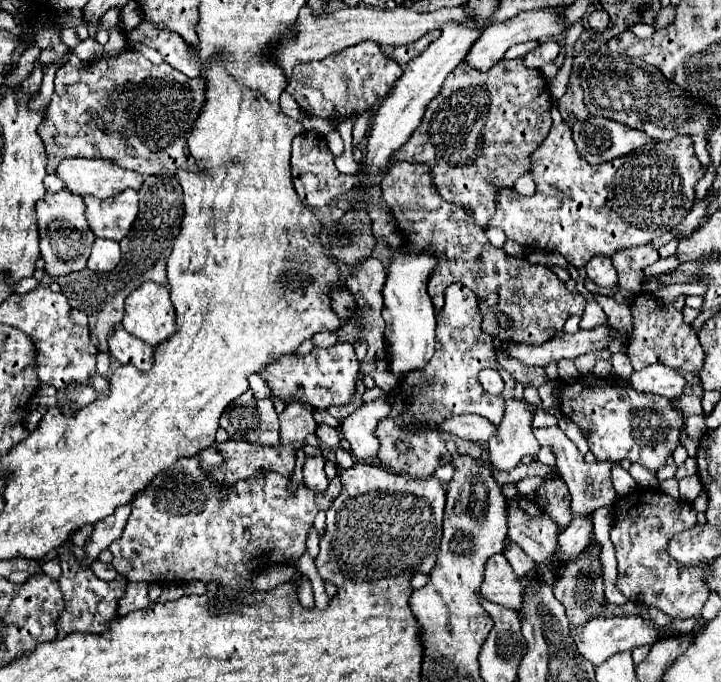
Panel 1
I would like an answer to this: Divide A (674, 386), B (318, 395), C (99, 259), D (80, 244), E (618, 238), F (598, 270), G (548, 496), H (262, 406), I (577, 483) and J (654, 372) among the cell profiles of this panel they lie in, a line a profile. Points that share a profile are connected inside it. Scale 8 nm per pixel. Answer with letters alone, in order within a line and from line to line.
A J
B
C
D
E
F
G
H
I

